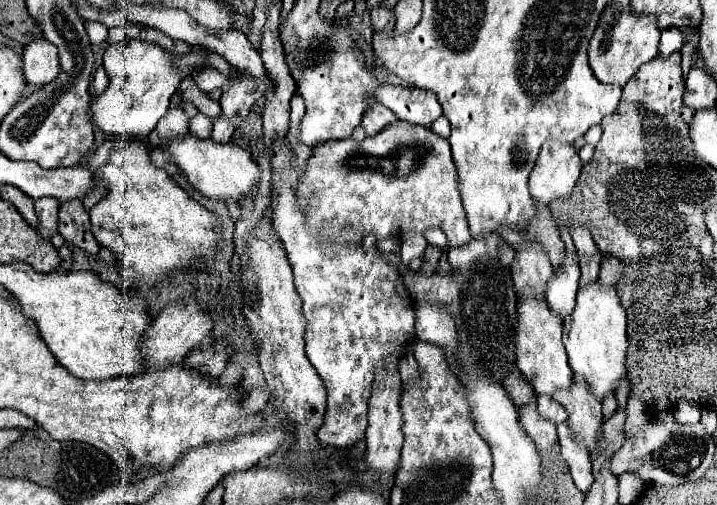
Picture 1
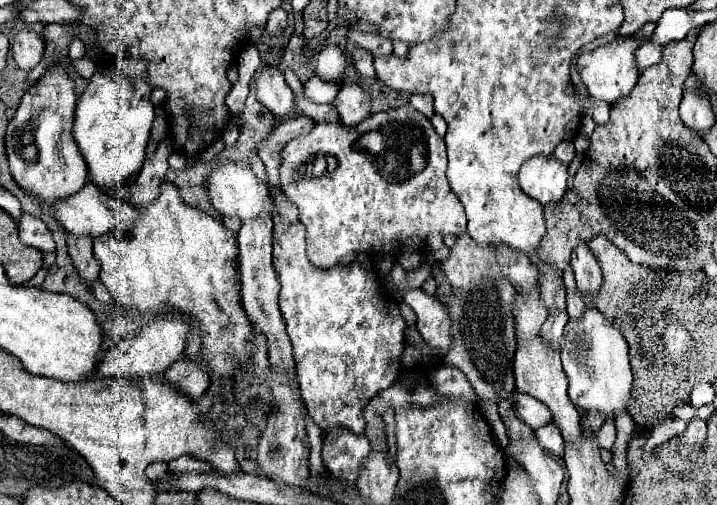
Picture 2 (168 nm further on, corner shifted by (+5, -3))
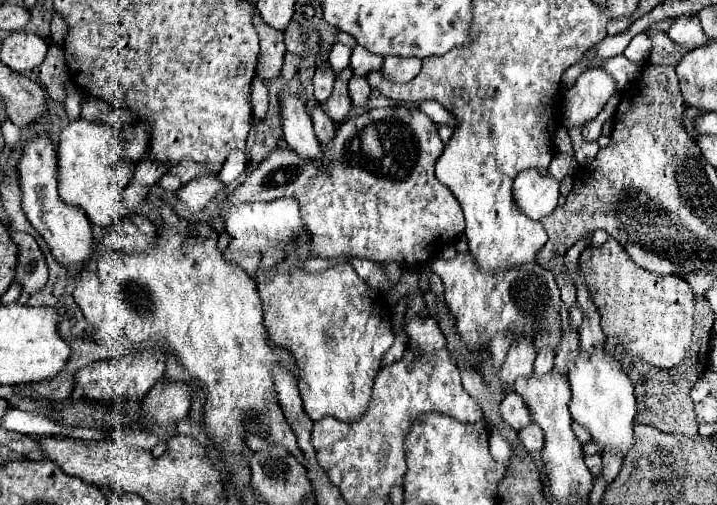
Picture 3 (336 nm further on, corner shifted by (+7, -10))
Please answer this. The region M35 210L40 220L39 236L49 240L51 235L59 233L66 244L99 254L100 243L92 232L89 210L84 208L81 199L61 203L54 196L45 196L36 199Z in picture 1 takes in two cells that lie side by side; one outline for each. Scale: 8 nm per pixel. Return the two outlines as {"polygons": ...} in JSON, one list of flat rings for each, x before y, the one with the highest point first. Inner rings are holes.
{"polygons":[[[45,196,36,199,35,210,38,219,40,220,40,226,37,227,39,236,49,240,51,235,58,233,58,212,61,202,54,196]],[[81,199,60,204,57,229,66,244,77,246,90,254,99,254,100,243,92,232,89,210,84,208]]]}

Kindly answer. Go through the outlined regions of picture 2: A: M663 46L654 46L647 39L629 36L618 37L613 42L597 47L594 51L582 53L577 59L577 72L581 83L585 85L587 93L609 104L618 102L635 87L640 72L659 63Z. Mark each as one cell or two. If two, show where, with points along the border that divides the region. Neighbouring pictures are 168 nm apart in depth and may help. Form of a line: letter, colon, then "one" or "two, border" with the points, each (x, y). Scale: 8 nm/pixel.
A: two, border (642, 39), (634, 50), (635, 68), (639, 72)

